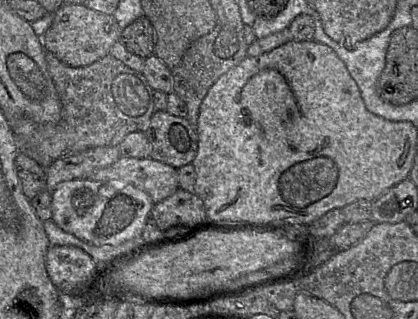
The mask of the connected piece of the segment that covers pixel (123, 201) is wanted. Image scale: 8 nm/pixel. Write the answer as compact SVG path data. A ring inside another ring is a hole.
M89 178L61 182L51 198L51 220L63 231L97 247L116 246L138 237L154 206L146 192L130 184Z

